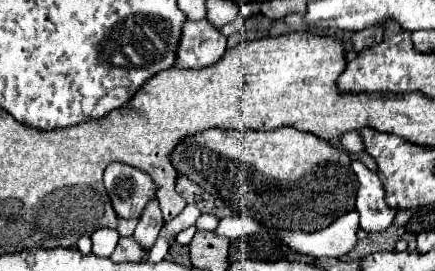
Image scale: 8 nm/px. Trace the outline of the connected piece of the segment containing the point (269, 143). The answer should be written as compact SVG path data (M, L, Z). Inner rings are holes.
M279 127L271 131L207 129L197 135L187 135L171 151L171 165L179 175L191 179L207 193L219 197L235 213L245 213L271 229L281 227L287 231L305 233L319 231L331 225L343 213L355 209L357 179L351 169L351 157L341 149L333 149L327 141L311 133L297 131L295 127Z

